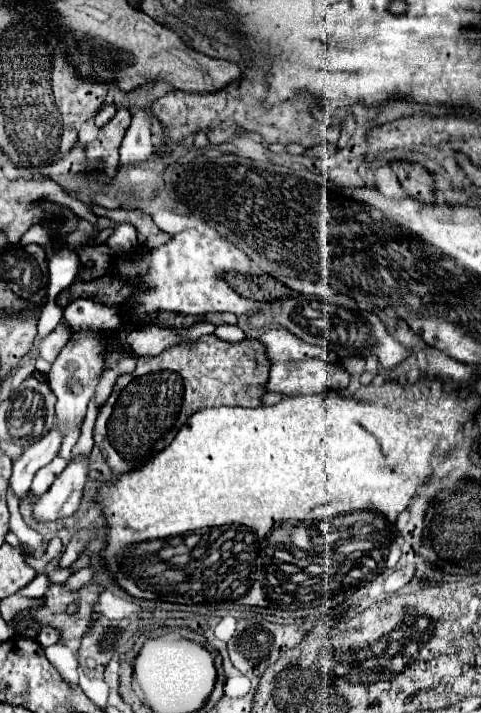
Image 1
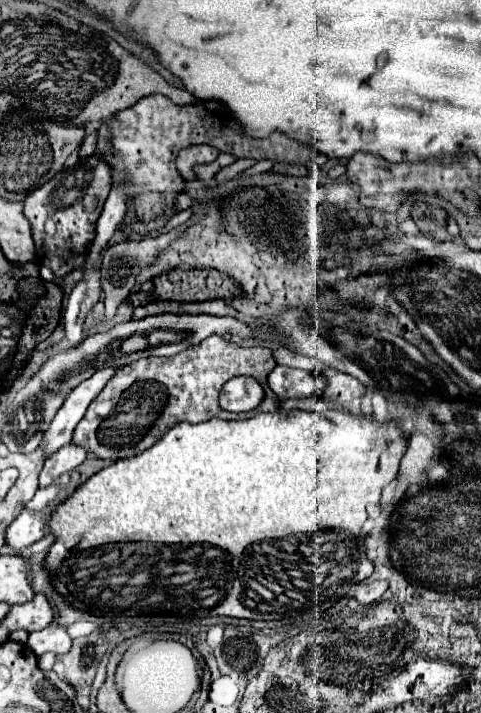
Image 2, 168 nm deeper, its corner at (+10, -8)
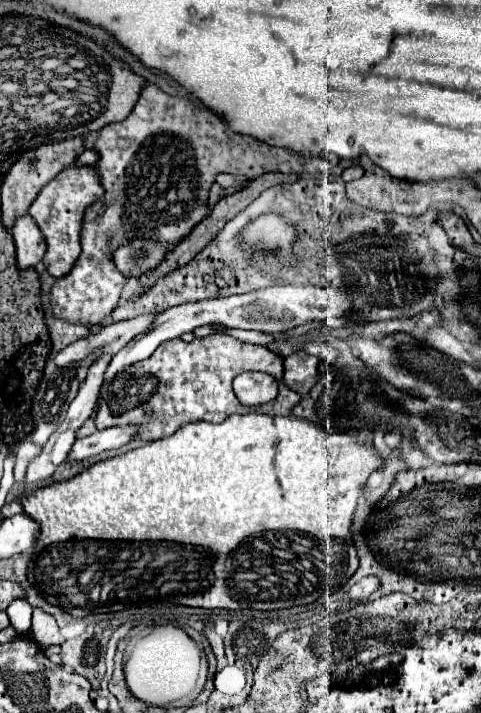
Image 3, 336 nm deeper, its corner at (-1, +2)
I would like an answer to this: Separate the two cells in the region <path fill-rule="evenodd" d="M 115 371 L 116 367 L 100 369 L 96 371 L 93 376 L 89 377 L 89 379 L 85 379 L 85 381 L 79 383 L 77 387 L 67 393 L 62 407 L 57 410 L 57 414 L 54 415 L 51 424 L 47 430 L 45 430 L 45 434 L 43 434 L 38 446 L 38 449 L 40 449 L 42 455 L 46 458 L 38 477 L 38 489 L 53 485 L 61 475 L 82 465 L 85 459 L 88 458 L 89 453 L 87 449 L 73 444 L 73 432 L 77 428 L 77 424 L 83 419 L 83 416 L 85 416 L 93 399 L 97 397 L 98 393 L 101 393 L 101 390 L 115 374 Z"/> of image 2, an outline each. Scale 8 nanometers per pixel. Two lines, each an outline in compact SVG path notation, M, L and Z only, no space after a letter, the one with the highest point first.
M116 367L100 369L67 393L62 407L57 410L38 446L44 458L51 458L55 452L73 444L73 432L77 424L83 419L89 405L97 394L101 393L115 371Z
M74 444L65 446L55 452L55 455L52 455L51 458L46 458L44 461L38 477L38 489L53 485L61 475L82 465L88 456L87 449Z

